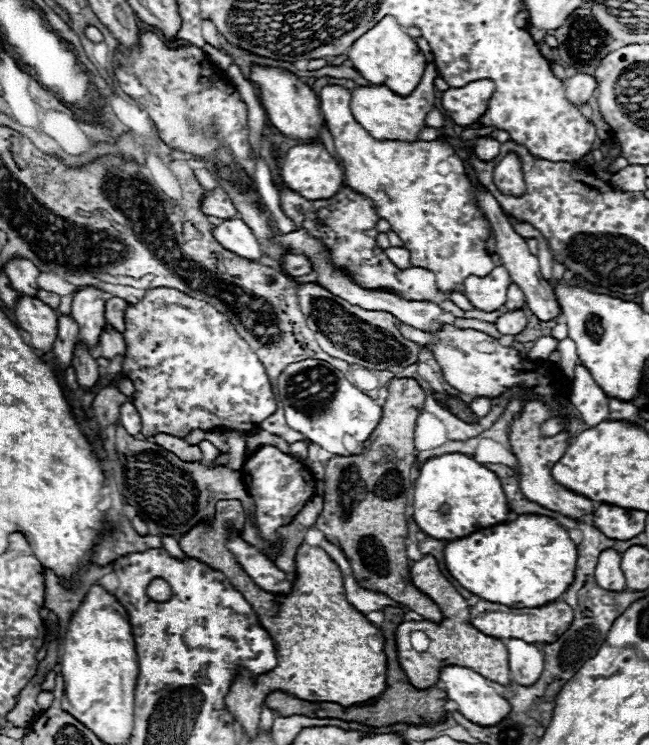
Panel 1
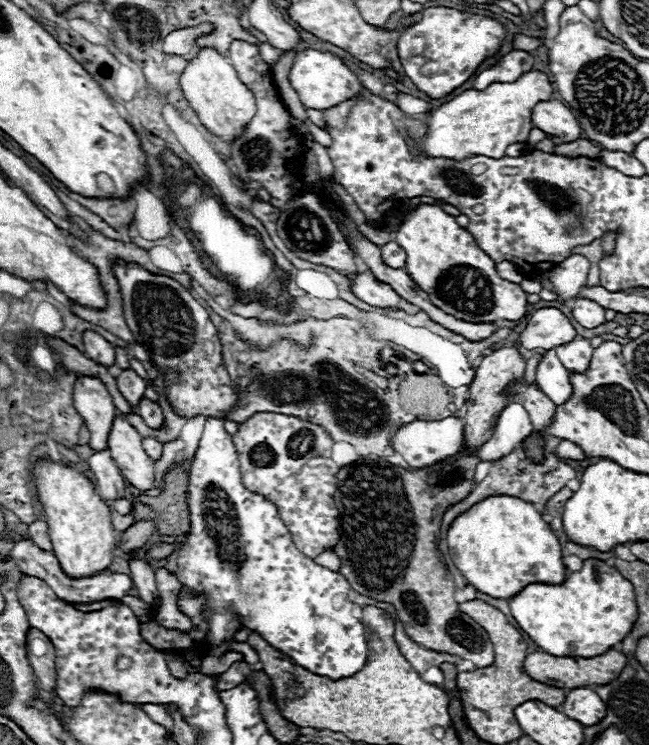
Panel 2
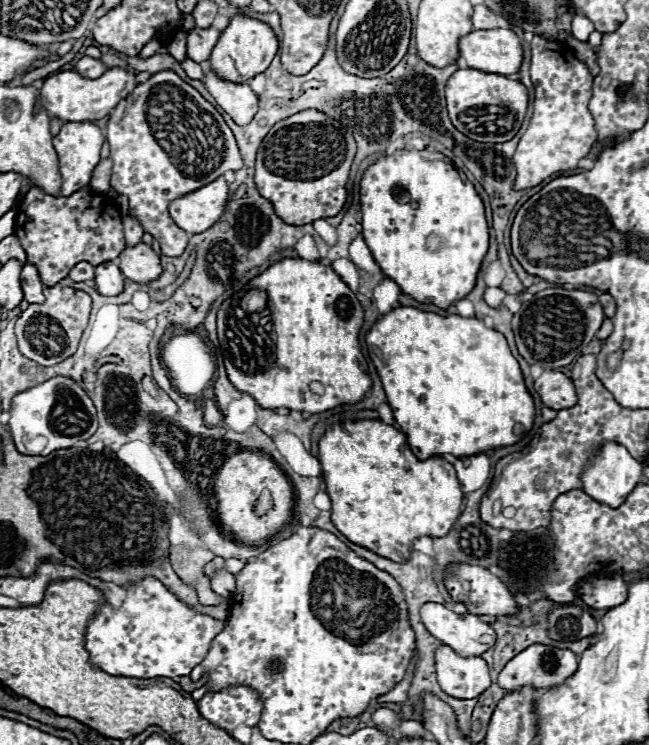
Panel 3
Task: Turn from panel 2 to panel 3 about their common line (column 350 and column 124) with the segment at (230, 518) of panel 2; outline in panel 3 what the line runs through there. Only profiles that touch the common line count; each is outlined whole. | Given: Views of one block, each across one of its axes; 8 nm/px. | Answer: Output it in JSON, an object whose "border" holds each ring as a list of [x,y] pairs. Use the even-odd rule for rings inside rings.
{"border":[[[144,578],[134,586],[126,588],[126,602],[122,608],[104,604],[96,618],[88,624],[86,630],[86,648],[92,656],[92,664],[114,676],[132,676],[132,678],[180,678],[192,672],[192,666],[200,664],[210,648],[210,642],[216,634],[224,630],[222,620],[214,620],[204,614],[196,614],[186,604],[182,604],[160,580]]]}

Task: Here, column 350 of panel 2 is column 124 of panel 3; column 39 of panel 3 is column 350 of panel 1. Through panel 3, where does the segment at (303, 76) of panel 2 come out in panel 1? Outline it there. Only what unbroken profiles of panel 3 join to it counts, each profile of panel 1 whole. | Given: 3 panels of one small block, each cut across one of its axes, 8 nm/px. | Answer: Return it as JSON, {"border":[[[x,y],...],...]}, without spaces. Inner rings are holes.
{"border":[[[428,64],[424,70],[424,76],[416,90],[408,96],[394,94],[388,86],[368,86],[368,88],[356,88],[352,90],[350,110],[356,122],[376,140],[396,140],[396,142],[418,142],[418,134],[426,128],[424,120],[432,112],[436,104],[436,90],[434,90],[434,78],[438,76],[438,70],[434,64]]]}

